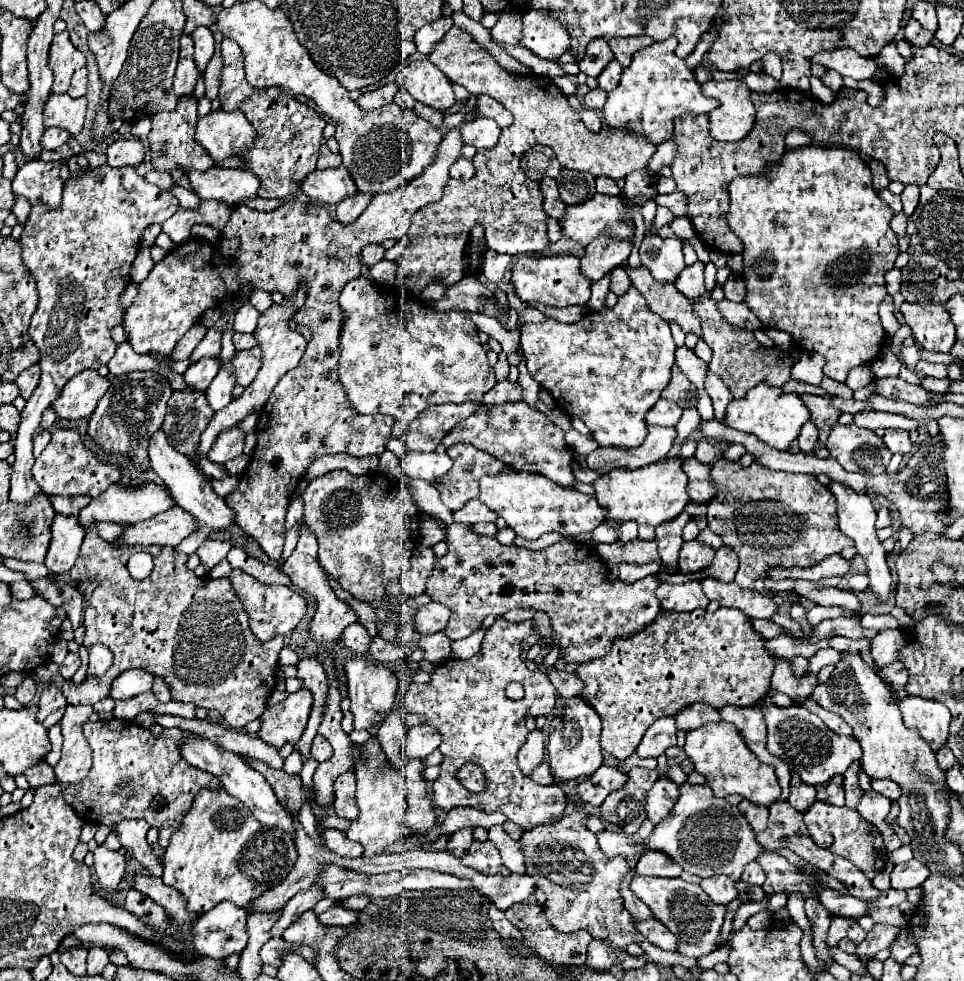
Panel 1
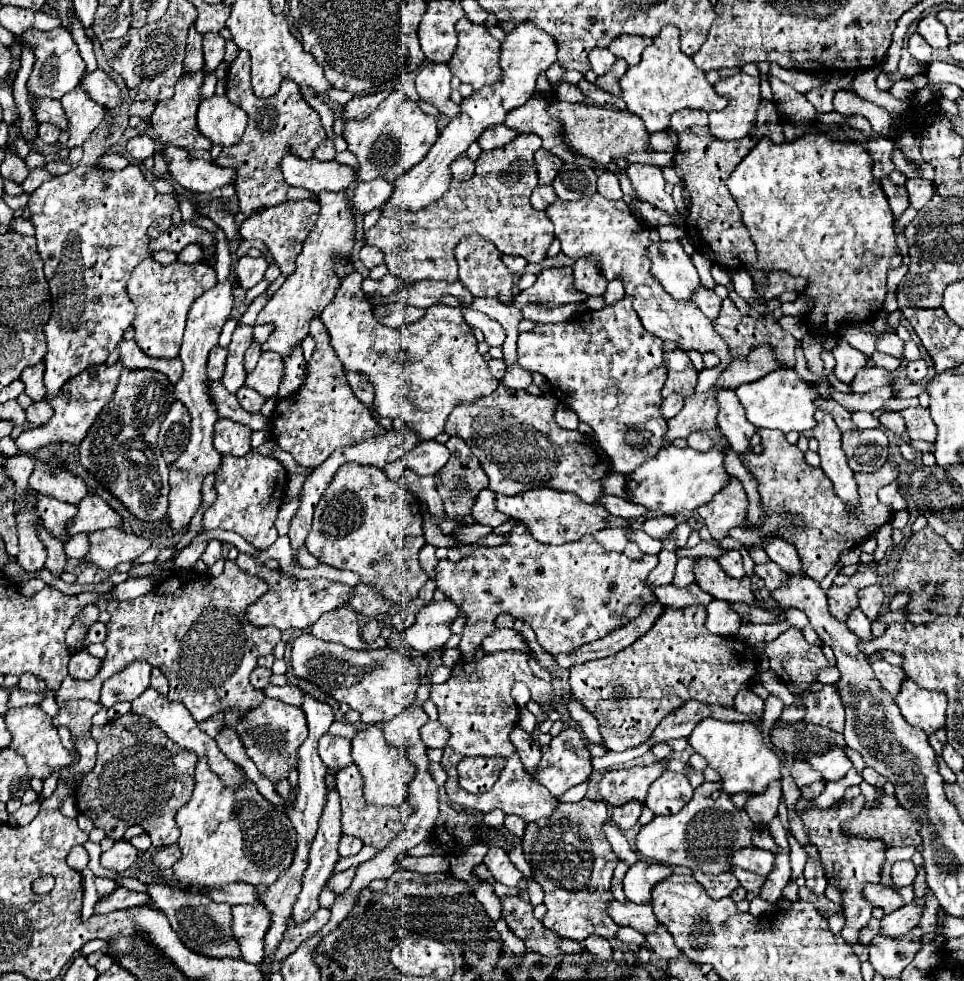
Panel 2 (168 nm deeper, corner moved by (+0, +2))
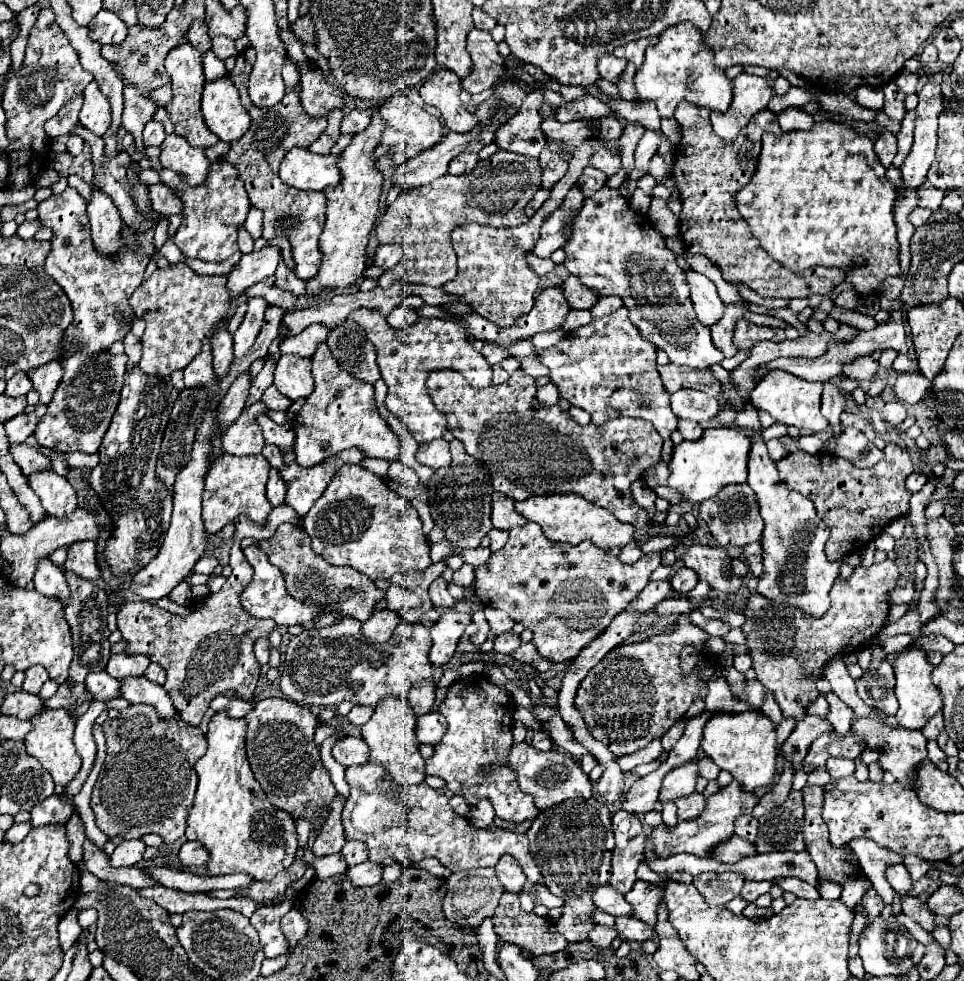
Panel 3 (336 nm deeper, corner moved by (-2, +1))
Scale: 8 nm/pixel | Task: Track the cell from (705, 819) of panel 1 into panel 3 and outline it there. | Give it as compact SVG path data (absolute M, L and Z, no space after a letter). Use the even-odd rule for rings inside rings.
M733 780L729 786L719 788L715 794L711 794L707 798L705 810L693 818L693 820L679 820L675 826L667 826L667 824L659 824L651 830L651 844L653 844L653 852L661 858L673 856L677 852L689 852L695 854L699 858L709 858L713 848L717 844L721 844L721 840L729 840L729 836L733 836L733 824L735 818L741 814L751 814L753 806L757 804L757 796L753 796L753 792L745 792L741 790L741 786Z

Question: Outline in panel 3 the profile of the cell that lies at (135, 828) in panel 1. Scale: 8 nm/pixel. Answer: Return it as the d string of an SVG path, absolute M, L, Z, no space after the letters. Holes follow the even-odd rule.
M185 842L179 850L179 862L183 868L199 868L207 862L207 858L207 850L201 848L201 844L197 842Z

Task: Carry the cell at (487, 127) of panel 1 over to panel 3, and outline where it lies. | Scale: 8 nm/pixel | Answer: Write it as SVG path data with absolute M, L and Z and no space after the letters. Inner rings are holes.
M537 88L525 100L521 110L495 132L495 146L499 150L517 152L523 156L539 156L547 146L547 140L541 132L539 108L543 104L543 92Z

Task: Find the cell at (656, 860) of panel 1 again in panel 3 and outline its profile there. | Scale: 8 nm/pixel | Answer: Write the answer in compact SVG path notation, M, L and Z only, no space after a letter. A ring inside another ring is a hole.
M637 880L631 892L625 894L625 900L633 906L635 918L655 926L657 922L657 904L661 904L663 888L645 880Z

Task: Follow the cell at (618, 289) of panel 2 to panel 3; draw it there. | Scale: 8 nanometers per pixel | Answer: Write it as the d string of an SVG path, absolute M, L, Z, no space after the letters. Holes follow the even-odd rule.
M605 296L601 298L593 308L593 316L605 316L605 314L613 314L615 310L619 310L623 304L621 304L621 298L619 296Z

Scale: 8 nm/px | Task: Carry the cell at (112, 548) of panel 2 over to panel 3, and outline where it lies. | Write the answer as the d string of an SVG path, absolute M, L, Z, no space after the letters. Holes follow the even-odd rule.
M93 540L71 544L67 560L65 560L65 570L71 570L73 574L85 580L99 580L101 570L97 564L97 544Z

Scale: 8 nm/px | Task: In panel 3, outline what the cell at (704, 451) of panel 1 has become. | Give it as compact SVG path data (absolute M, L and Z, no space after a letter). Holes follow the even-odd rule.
M687 420L679 422L679 432L683 434L685 440L699 440L703 436L703 428L697 422L687 422Z

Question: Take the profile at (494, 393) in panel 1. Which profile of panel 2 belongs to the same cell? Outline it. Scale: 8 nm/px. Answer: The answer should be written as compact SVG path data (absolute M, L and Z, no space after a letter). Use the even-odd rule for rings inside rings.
M513 365L513 367L507 367L501 383L505 387L511 387L511 389L527 389L531 385L531 381L533 381L531 371L525 371L519 365Z

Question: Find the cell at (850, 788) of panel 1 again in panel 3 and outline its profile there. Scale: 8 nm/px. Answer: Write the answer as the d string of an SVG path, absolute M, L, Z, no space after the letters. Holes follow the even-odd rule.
M819 768L819 770L813 770L811 774L809 774L809 780L807 780L807 784L813 784L813 786L821 786L821 788L827 788L827 786L831 786L833 782L833 778L825 772L825 768Z

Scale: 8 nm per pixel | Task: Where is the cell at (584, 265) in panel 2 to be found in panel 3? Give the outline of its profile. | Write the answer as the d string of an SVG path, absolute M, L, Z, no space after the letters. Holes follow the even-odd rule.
M573 274L563 282L563 290L571 308L591 308L599 300L597 292L593 292L591 288L585 288Z

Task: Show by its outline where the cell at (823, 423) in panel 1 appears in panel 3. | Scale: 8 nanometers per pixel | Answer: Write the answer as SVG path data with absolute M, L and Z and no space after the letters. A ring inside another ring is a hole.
M843 412L843 414L841 414L841 426L843 426L843 428L855 426L855 428L859 428L863 434L867 434L869 440L875 440L875 438L877 438L877 432L873 430L873 426L871 426L861 414L849 414L849 412Z

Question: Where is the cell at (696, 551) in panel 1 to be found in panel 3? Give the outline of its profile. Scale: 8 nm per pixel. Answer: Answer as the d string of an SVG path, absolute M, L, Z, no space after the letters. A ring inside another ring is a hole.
M681 566L671 578L671 586L677 592L689 592L697 582L699 582L699 576L693 570L685 568L685 566Z

